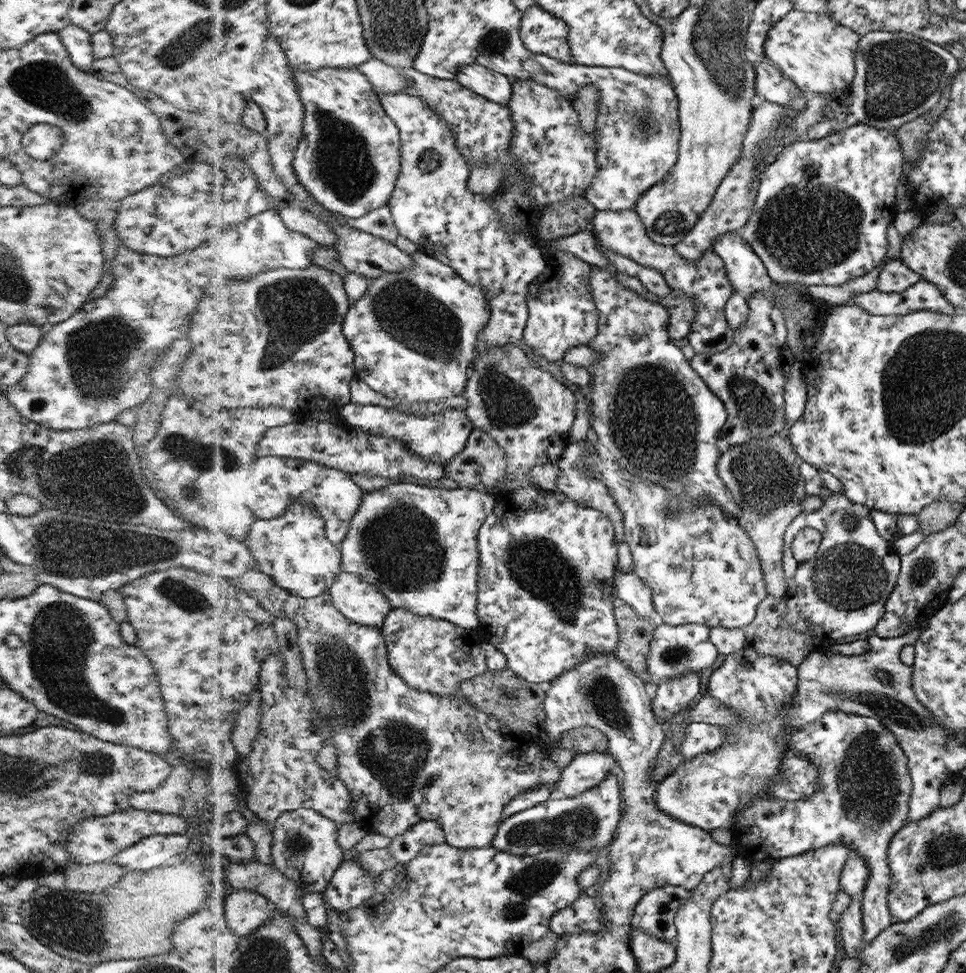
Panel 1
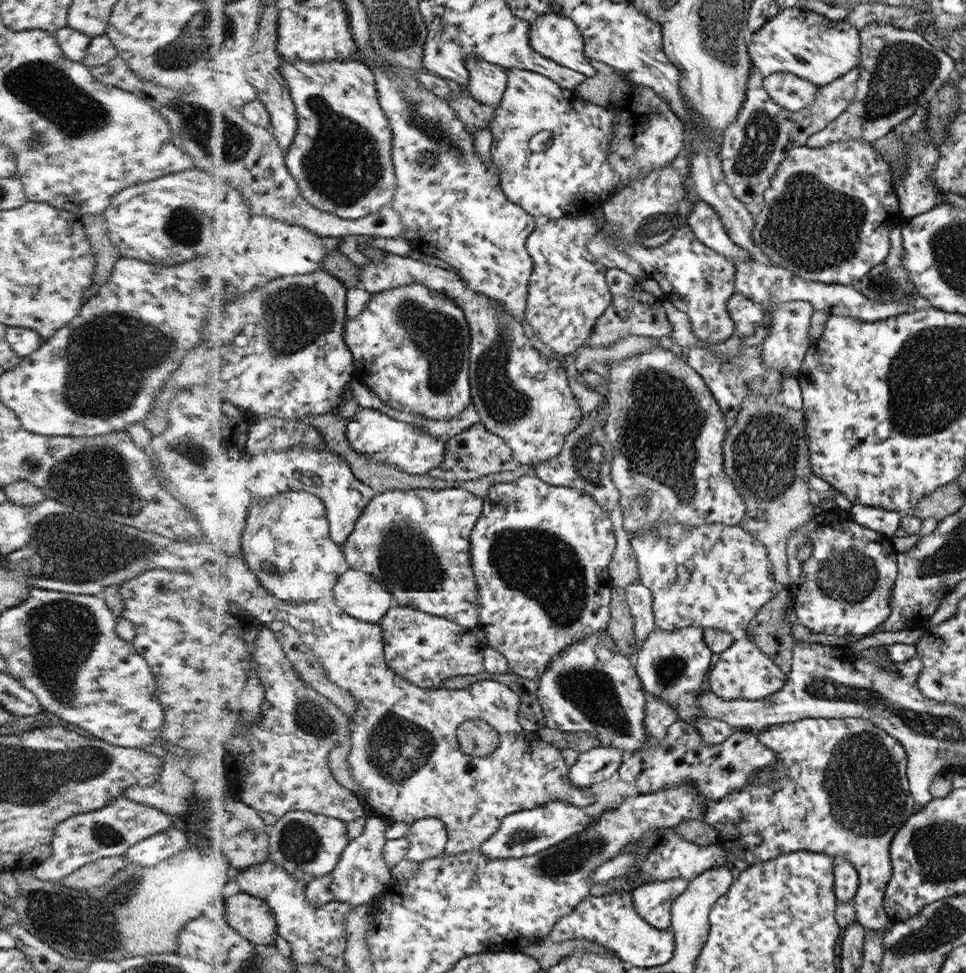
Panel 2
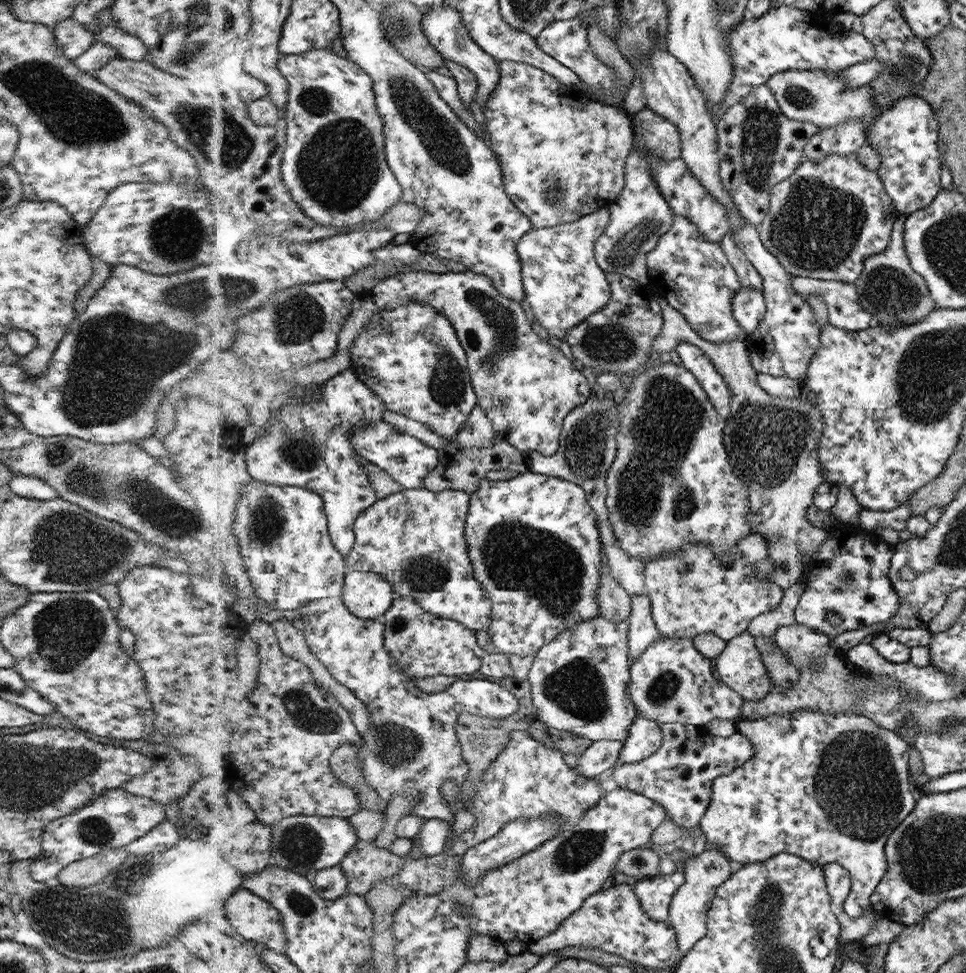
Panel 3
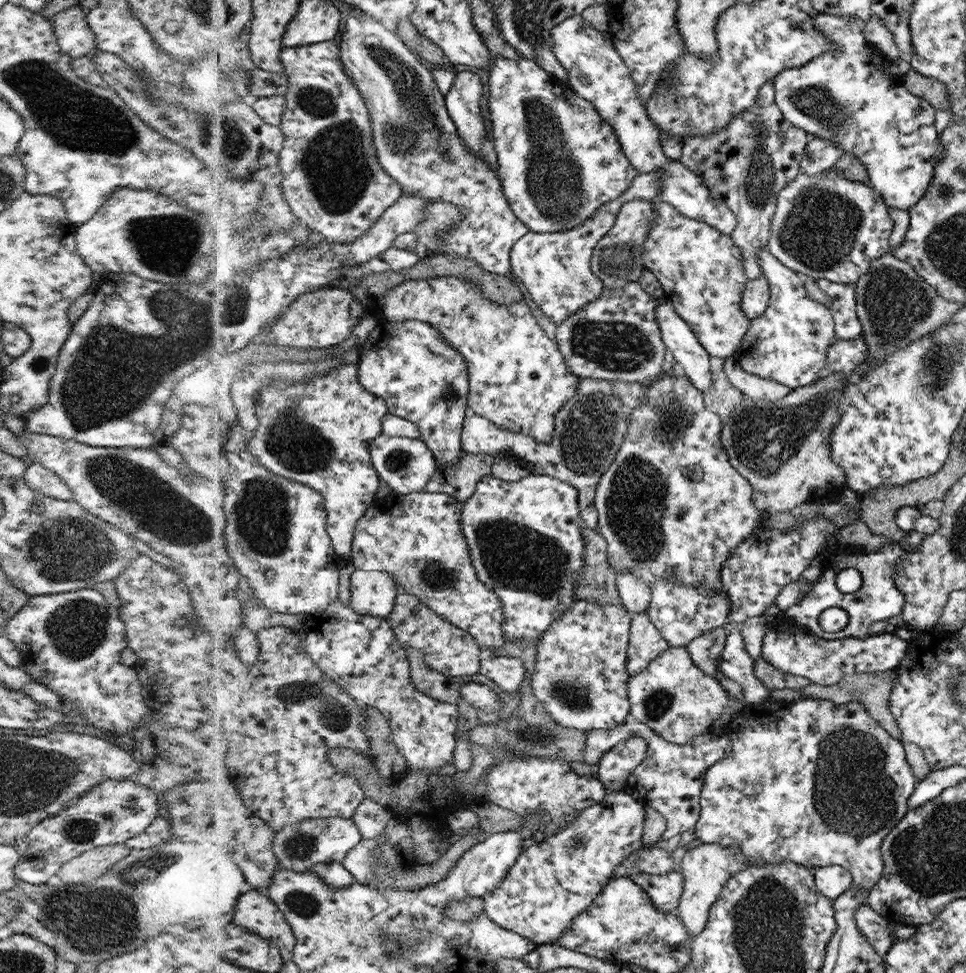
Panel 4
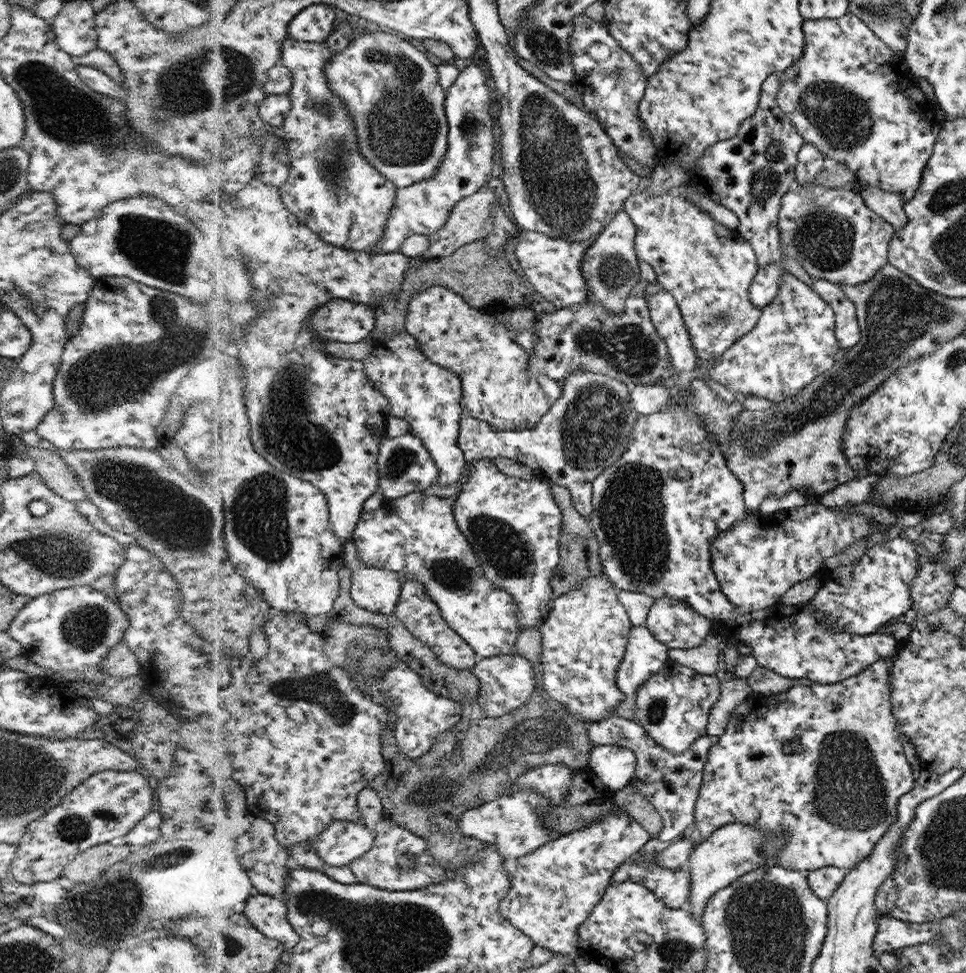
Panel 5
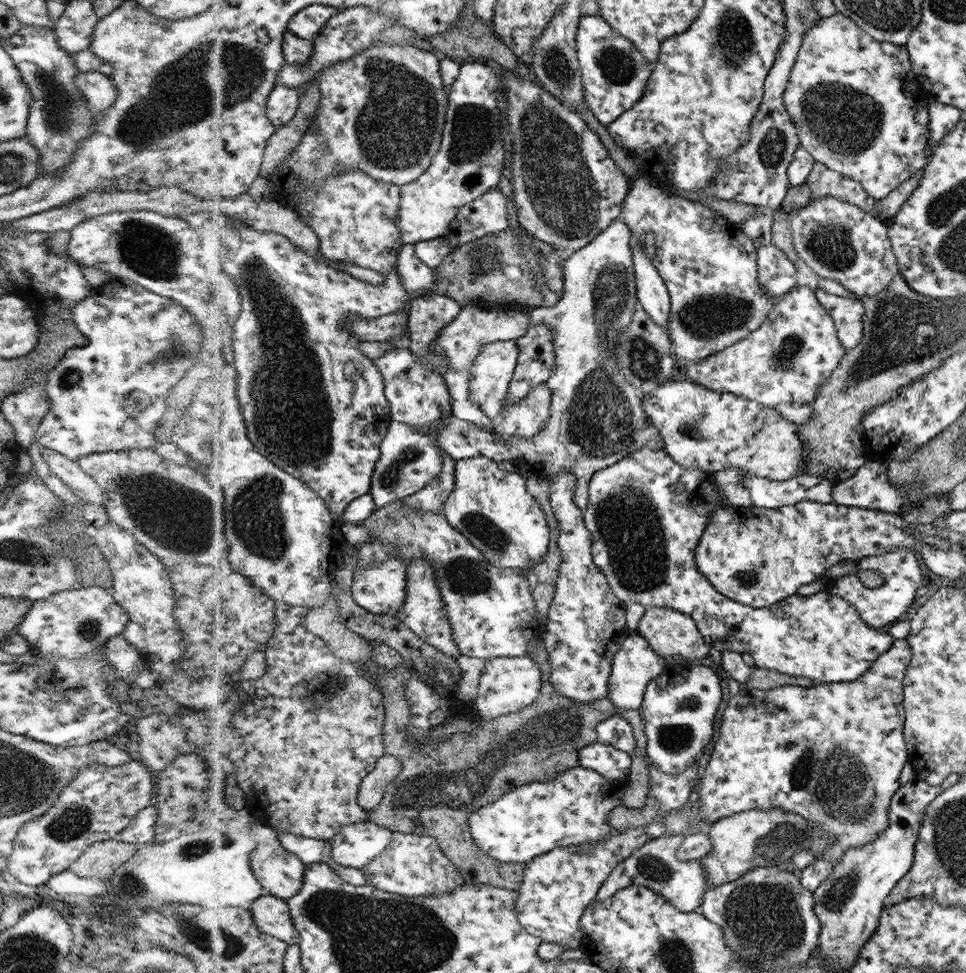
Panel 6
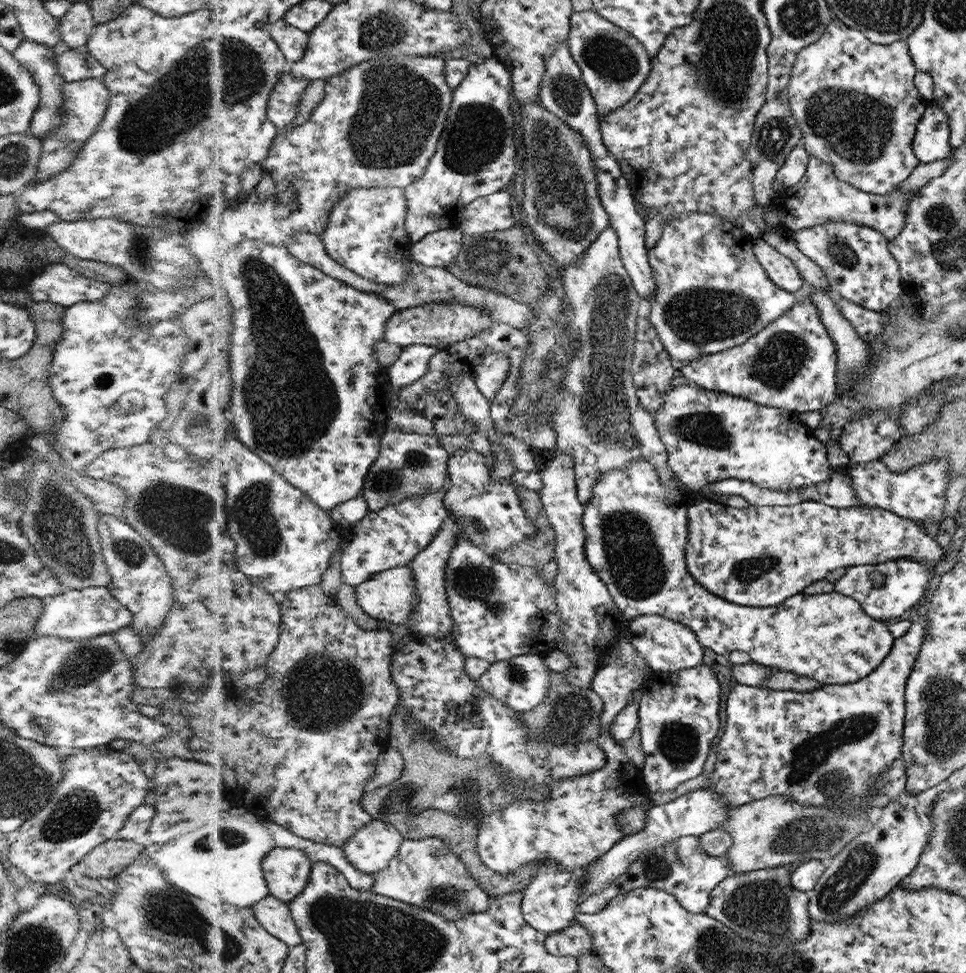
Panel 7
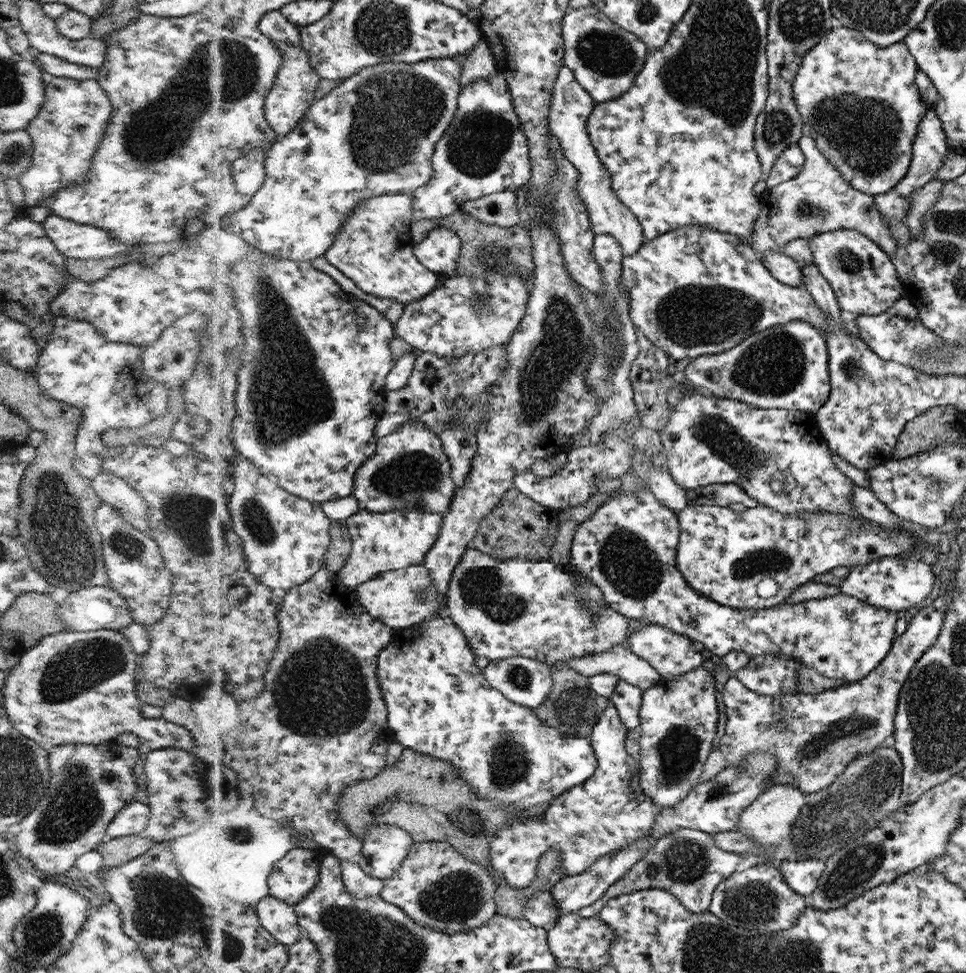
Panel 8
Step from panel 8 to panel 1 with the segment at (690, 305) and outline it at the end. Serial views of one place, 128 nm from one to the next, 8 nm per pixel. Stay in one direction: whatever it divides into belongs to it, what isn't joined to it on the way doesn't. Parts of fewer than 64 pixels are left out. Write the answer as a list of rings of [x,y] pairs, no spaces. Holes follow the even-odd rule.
[[[595,210],[589,227],[595,240],[599,241],[603,247],[661,272],[674,298],[691,297],[693,322],[691,322],[691,330],[686,339],[693,353],[711,355],[729,348],[733,340],[734,329],[726,321],[725,306],[733,293],[733,287],[727,277],[722,258],[719,258],[713,250],[705,250],[699,260],[691,262],[690,259],[679,255],[673,245],[662,245],[647,237],[642,222],[632,210],[617,212]]]

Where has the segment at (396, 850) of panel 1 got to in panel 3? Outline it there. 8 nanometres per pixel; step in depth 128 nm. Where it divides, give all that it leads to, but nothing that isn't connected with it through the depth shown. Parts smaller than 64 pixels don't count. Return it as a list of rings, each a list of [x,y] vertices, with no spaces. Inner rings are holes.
[[[428,820],[424,822],[414,840],[418,841],[419,847],[425,857],[433,857],[442,854],[447,848],[450,836],[450,824],[447,820]]]

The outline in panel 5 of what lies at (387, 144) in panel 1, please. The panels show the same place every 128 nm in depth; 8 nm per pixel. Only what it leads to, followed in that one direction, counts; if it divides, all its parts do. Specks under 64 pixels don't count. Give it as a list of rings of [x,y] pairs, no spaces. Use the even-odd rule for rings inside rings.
[[[288,37],[283,44],[281,64],[293,72],[295,82],[288,92],[293,108],[287,113],[282,129],[282,137],[289,141],[287,150],[291,154],[291,162],[287,165],[290,173],[280,190],[287,208],[299,220],[307,222],[307,226],[323,240],[342,249],[373,253],[379,241],[383,240],[383,233],[387,232],[387,219],[395,206],[399,188],[361,153],[355,119],[343,98],[333,93],[326,75],[327,64],[335,55],[335,49],[325,42],[305,42]]]

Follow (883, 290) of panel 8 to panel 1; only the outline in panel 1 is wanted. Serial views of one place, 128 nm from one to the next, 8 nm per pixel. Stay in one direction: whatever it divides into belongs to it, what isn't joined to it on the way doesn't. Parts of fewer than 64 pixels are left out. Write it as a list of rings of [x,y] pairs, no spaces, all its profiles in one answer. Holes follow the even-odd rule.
[[[865,123],[851,125],[845,129],[829,133],[829,135],[817,140],[797,140],[787,145],[778,156],[763,169],[757,182],[757,192],[754,196],[754,210],[749,220],[738,231],[740,237],[747,242],[754,250],[754,253],[762,259],[766,273],[770,279],[778,284],[801,284],[804,287],[842,285],[853,277],[861,277],[867,274],[872,268],[885,260],[889,252],[889,240],[886,232],[892,224],[897,210],[895,206],[895,188],[897,178],[901,174],[901,162],[903,155],[899,147],[899,141],[895,137],[895,127],[877,129]]]

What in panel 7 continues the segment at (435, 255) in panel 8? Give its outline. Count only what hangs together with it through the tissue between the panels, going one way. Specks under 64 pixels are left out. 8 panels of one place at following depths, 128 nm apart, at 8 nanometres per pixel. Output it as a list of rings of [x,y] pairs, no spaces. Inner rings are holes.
[[[457,226],[427,234],[421,242],[414,243],[412,258],[428,267],[445,267],[459,256],[461,231]]]

